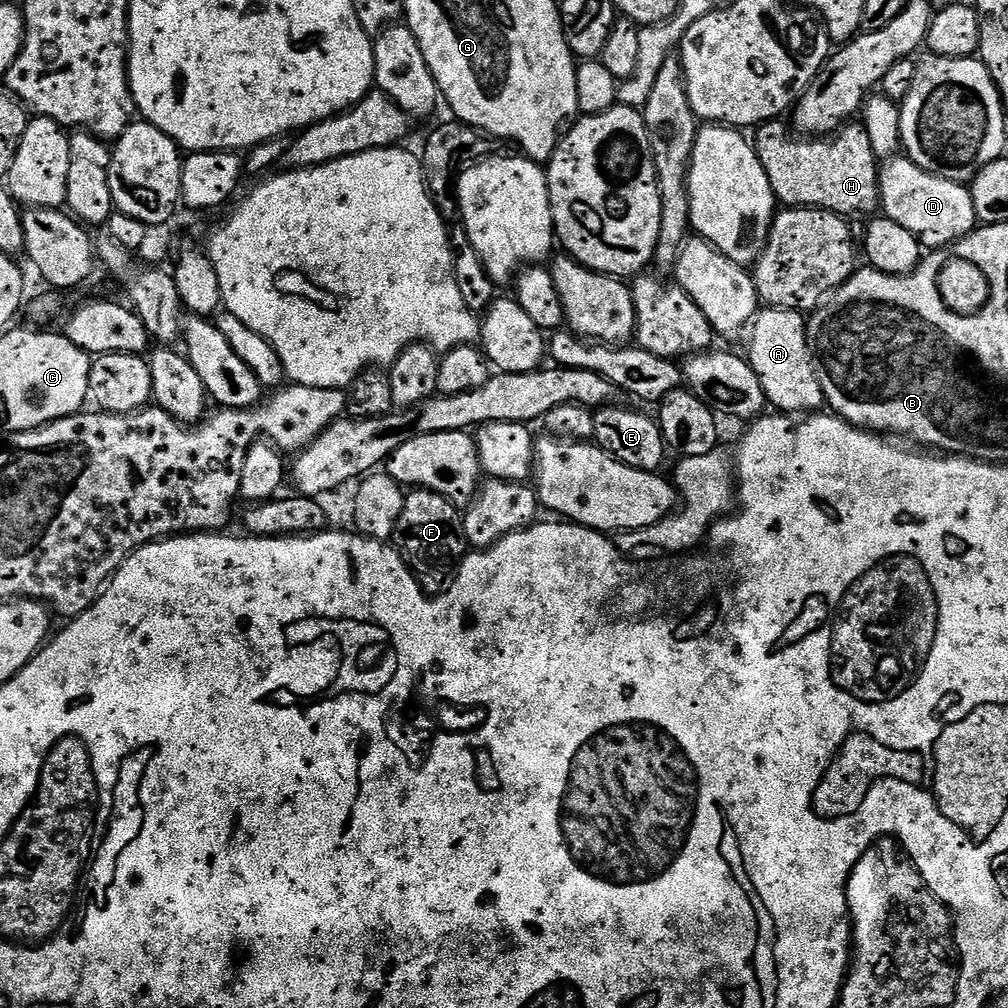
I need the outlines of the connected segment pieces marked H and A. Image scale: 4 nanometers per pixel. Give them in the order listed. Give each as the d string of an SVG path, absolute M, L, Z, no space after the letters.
M783 119L768 120L764 124L759 125L759 127L757 127L755 129L755 132L754 132L754 135L756 135L756 140L755 140L755 136L754 136L754 147L756 149L756 153L758 154L758 158L762 162L762 166L766 170L766 174L770 178L770 186L774 190L774 194L776 195L776 199L777 199L777 201L779 201L779 203L781 205L784 205L784 206L787 206L790 208L828 208L831 210L831 212L838 212L841 214L849 214L848 212L872 212L875 210L875 208L877 210L881 207L881 189L880 189L881 165L878 163L878 157L874 154L874 146L870 146L870 134L866 134L866 130L864 129L863 123L860 123L860 122L849 123L847 126L841 128L839 132L835 133L834 138L796 138L796 139L800 139L800 140L792 140L793 133L790 131L790 128L789 128L790 133L788 133L788 128L786 125L784 125L784 123L785 123L785 121Z
M765 307L757 311L747 340L746 359L758 374L762 390L773 409L784 414L816 414L825 407L824 391L816 373L812 349L808 346L808 326L801 313Z

